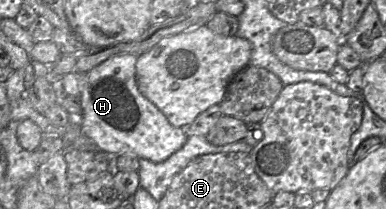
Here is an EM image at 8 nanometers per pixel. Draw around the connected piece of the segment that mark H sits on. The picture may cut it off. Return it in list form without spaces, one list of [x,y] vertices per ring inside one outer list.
[[[125,54],[110,57],[84,74],[80,102],[81,129],[107,155],[135,154],[155,163],[165,161],[187,141],[186,128],[174,127],[165,115],[139,90],[135,65],[137,57]]]

